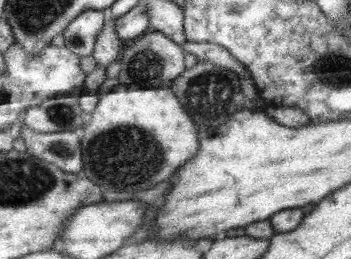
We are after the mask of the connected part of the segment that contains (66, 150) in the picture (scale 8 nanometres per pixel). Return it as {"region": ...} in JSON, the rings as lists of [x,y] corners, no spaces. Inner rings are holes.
{"region":[[[24,119],[19,125],[22,127],[22,135],[27,141],[29,153],[57,164],[66,172],[80,174],[85,169],[83,138],[80,138],[76,132],[73,130],[51,134],[38,132],[32,130]]]}

